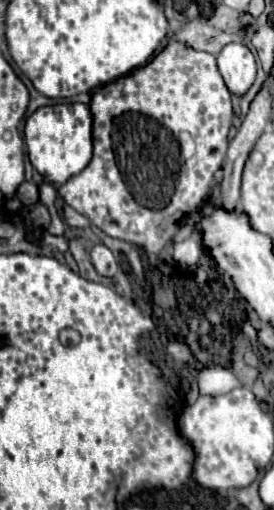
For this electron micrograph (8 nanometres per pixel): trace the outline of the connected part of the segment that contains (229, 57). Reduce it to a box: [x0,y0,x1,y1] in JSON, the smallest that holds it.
[217,44,255,96]

